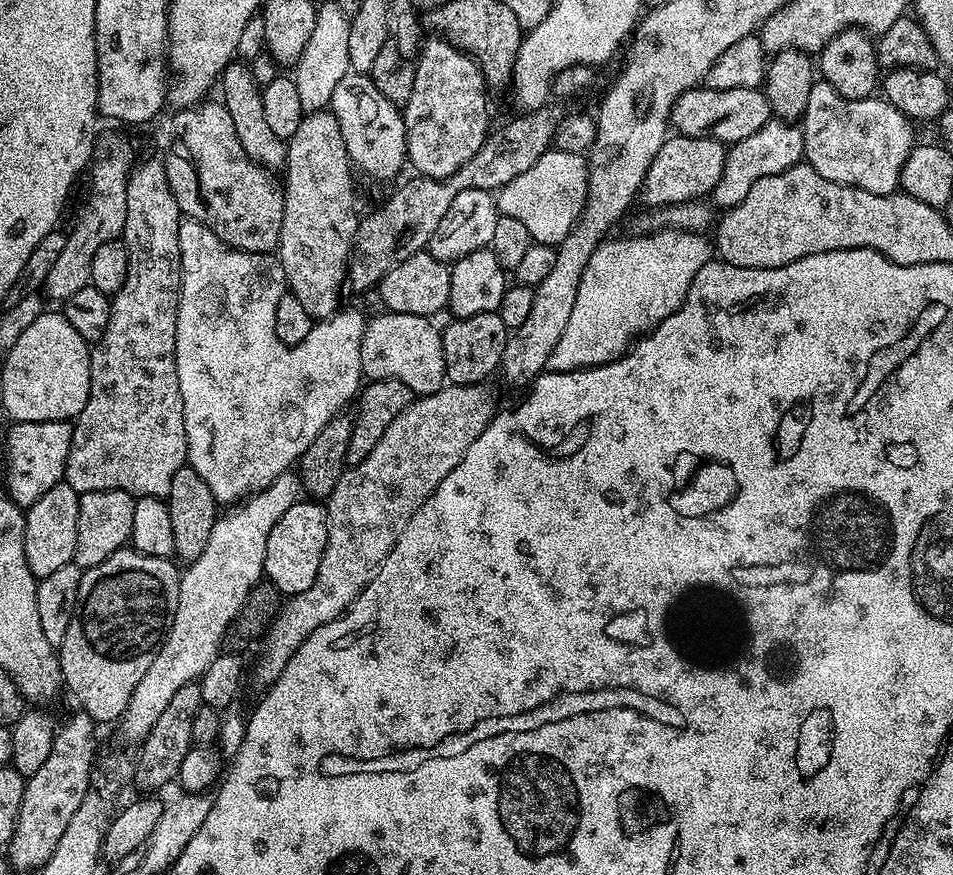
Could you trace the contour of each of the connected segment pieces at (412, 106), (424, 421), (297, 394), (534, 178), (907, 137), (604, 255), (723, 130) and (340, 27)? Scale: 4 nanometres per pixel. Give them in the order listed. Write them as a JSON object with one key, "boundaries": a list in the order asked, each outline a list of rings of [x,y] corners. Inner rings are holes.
{"boundaries":[[[[445,38],[425,39],[419,49],[415,65],[414,90],[410,90],[410,98],[402,106],[408,147],[406,160],[409,165],[413,164],[416,167],[415,171],[419,175],[441,180],[454,174],[458,166],[470,162],[470,158],[478,154],[485,138],[488,137],[490,125],[488,125],[488,100],[484,97],[486,85],[483,70],[471,56]]],[[[458,384],[445,386],[428,396],[413,399],[412,405],[390,426],[386,426],[386,434],[378,438],[378,446],[370,450],[370,454],[360,464],[345,467],[338,478],[338,486],[326,498],[328,509],[328,541],[326,550],[322,554],[322,566],[318,566],[318,578],[314,578],[314,586],[310,590],[302,590],[302,594],[289,596],[283,601],[278,615],[274,618],[271,628],[263,641],[264,660],[256,664],[256,676],[266,686],[271,686],[288,665],[292,653],[318,630],[318,626],[326,626],[334,618],[344,613],[356,601],[356,595],[364,589],[376,576],[382,562],[390,554],[390,550],[398,542],[402,530],[406,530],[406,522],[414,518],[414,514],[434,494],[438,482],[462,462],[466,450],[470,450],[472,443],[486,430],[498,411],[498,405],[492,401],[490,393],[480,384]]],[[[187,218],[180,221],[178,246],[180,247],[180,305],[176,319],[176,369],[188,439],[187,463],[194,470],[198,470],[198,474],[202,474],[206,486],[210,486],[214,494],[217,505],[232,506],[243,501],[249,493],[260,491],[261,488],[275,482],[284,472],[289,471],[310,446],[310,442],[318,438],[318,430],[322,430],[322,426],[326,426],[330,418],[341,415],[347,409],[344,407],[347,406],[348,399],[351,396],[353,399],[359,393],[364,376],[361,370],[362,334],[365,332],[367,319],[356,308],[350,309],[349,312],[338,310],[327,320],[313,323],[310,334],[306,334],[302,342],[293,345],[284,344],[274,330],[274,314],[278,310],[278,302],[286,294],[284,271],[275,255],[267,252],[243,252],[231,248],[229,244],[223,244],[204,224]]],[[[550,150],[530,170],[499,189],[494,199],[499,215],[518,218],[530,230],[535,243],[561,244],[584,213],[588,201],[588,161],[578,152]]],[[[820,78],[810,90],[802,127],[804,160],[822,178],[883,196],[893,195],[900,188],[900,175],[914,147],[914,124],[889,100],[876,94],[857,100],[842,98],[834,86]]],[[[663,228],[660,232],[625,237],[625,240],[605,239],[594,254],[590,254],[582,282],[578,282],[578,298],[574,298],[570,322],[566,322],[566,330],[562,330],[562,338],[558,338],[558,346],[552,351],[550,364],[555,371],[575,372],[578,368],[591,368],[594,364],[609,364],[611,360],[620,359],[629,351],[637,334],[651,332],[657,324],[679,310],[690,290],[690,282],[694,282],[694,274],[698,274],[698,270],[702,270],[702,266],[714,256],[713,241],[699,232]]],[[[697,86],[677,98],[672,107],[670,124],[681,136],[710,136],[725,146],[731,146],[742,142],[742,138],[750,138],[750,134],[758,134],[758,130],[762,130],[762,126],[766,126],[771,119],[772,107],[760,88],[718,90]]],[[[334,2],[321,3],[316,10],[314,31],[310,33],[310,42],[302,50],[302,58],[294,65],[294,79],[298,86],[298,98],[302,101],[305,113],[327,109],[332,102],[334,86],[350,69],[350,17]]]]}

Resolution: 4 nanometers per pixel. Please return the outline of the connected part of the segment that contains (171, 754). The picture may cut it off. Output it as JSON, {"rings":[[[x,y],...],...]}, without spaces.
{"rings":[[[196,682],[182,686],[182,690],[178,690],[178,694],[170,698],[166,710],[162,710],[158,722],[150,726],[150,734],[146,734],[139,745],[140,757],[135,757],[134,760],[134,784],[140,788],[164,788],[171,780],[173,783],[179,777],[182,762],[194,747],[190,722],[194,722],[194,714],[203,703],[200,685]]]}

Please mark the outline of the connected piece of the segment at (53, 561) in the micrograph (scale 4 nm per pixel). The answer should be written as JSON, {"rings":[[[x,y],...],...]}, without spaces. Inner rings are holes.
{"rings":[[[67,482],[50,486],[42,498],[27,505],[24,517],[24,545],[26,562],[36,577],[54,574],[54,570],[73,563],[72,555],[78,534],[78,502],[80,493],[73,490]]]}

